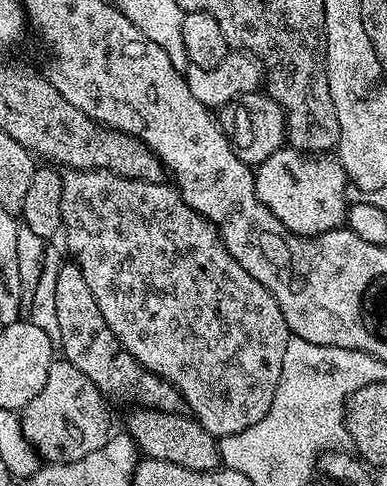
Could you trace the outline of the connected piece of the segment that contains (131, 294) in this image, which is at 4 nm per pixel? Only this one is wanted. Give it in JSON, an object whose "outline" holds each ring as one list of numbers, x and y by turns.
{"outline":[[81,168,78,170,67,170,62,173,63,194,61,196,61,218,63,219,62,231,67,237,67,250,70,259,79,267,81,274,85,278,85,286,93,290,93,298,101,310,101,318,113,330,113,334,141,362,141,366,148,368,153,374,165,378,183,396,183,401,187,404,187,412,199,425,205,429,209,435,216,438,229,438,233,434,241,434,241,430,255,426,269,413,269,408,273,404,273,396,277,391,277,384,281,379,281,366,284,361,285,346,292,339,291,331,287,329,285,318,281,314,281,306,273,298,249,270,245,270,233,258,223,240,219,237,219,232,209,221,197,210,193,210,183,200,183,195,178,188,170,183,164,182,154,184,144,180,134,180,118,176,112,172,106,172,100,168]]}

